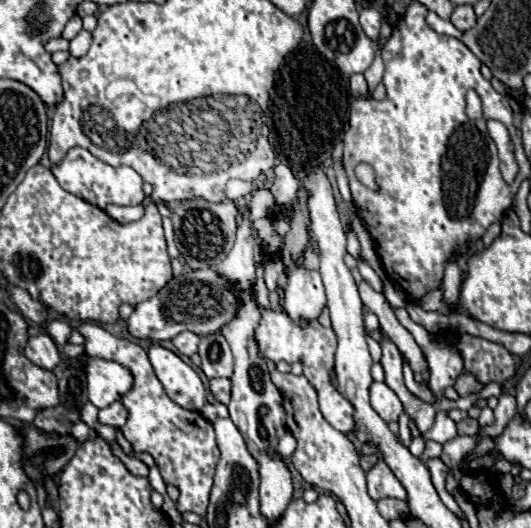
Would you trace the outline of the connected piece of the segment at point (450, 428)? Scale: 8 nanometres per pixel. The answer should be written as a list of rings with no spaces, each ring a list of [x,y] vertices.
[[[438,410],[438,412],[436,412],[436,422],[434,422],[434,426],[422,436],[426,440],[450,442],[450,440],[454,440],[454,438],[458,436],[458,432],[456,432],[456,424],[454,424],[454,420],[448,416],[448,412]]]

